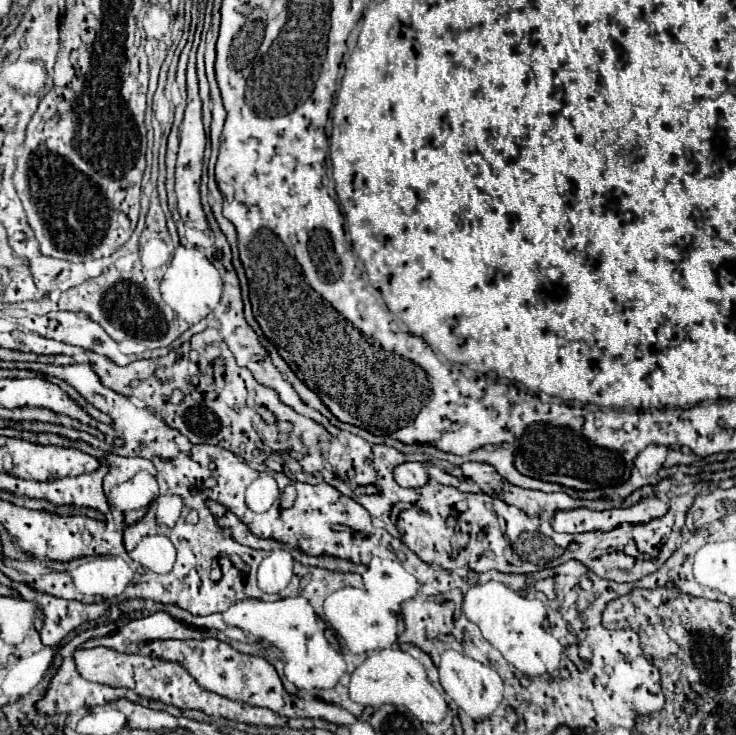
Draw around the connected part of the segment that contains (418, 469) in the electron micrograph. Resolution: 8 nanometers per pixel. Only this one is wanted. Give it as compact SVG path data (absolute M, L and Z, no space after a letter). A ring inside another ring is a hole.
M406 462L396 466L394 478L402 488L420 488L428 482L428 470L420 462Z

